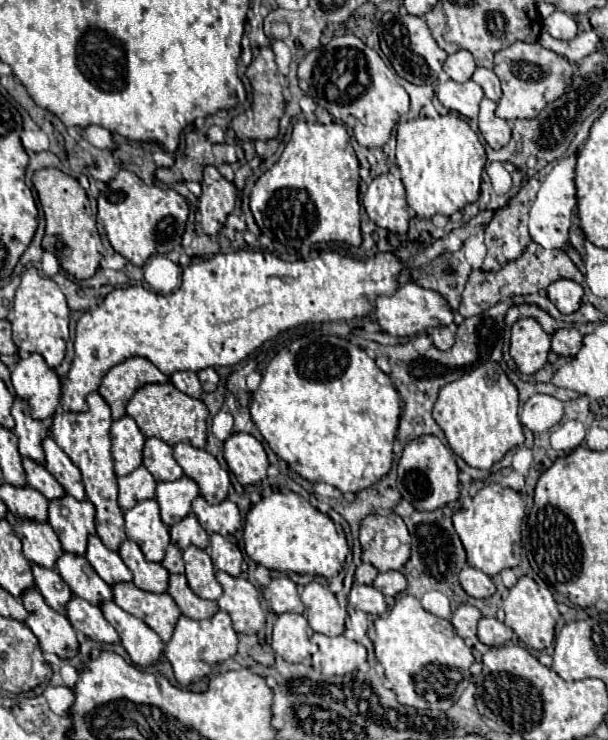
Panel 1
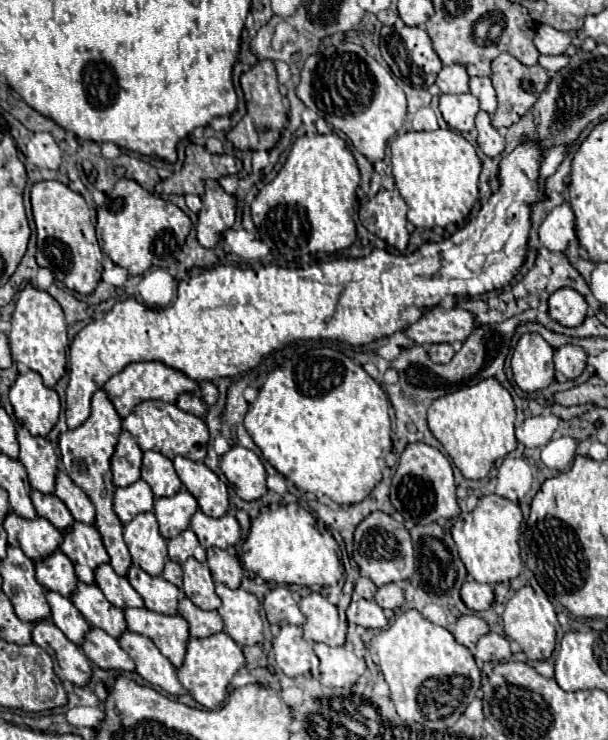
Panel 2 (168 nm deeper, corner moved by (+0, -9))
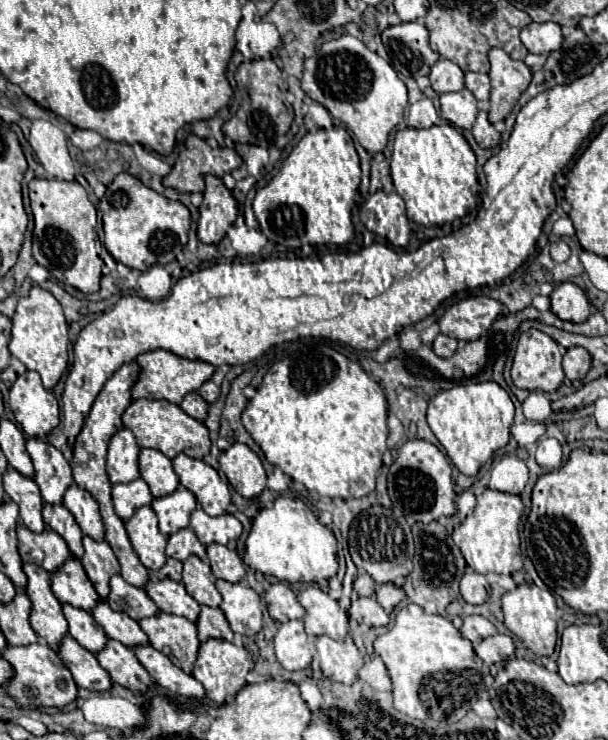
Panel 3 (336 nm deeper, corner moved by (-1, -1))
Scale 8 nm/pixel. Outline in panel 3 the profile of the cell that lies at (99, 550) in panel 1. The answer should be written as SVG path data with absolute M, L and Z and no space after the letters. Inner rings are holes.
M115 574L111 578L109 588L111 588L111 592L109 592L107 600L113 606L113 610L125 612L133 620L141 620L141 618L147 618L147 616L153 616L159 612L159 608L147 596L147 592L143 588L127 584L121 574Z

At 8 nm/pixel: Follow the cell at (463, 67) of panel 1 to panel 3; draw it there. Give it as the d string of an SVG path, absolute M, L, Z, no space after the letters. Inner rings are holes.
M439 58L437 64L431 68L429 80L431 80L431 86L433 86L433 90L437 94L457 92L457 90L463 90L465 88L463 70L455 62L445 60L445 58Z

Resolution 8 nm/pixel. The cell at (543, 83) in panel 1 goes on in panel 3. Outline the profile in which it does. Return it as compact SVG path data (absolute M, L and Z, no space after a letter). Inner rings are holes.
M493 48L489 52L489 78L491 78L491 108L489 120L505 120L519 96L527 90L531 82L531 68L523 60L513 60L505 50Z

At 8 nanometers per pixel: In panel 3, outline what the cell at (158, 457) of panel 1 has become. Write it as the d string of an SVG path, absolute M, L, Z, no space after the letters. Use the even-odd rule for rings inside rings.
M155 448L141 450L139 470L141 470L141 478L149 484L151 494L155 498L171 494L179 486L179 476L175 474L171 460Z

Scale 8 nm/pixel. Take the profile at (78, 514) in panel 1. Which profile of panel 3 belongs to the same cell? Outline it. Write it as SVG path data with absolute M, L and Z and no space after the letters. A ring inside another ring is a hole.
M83 536L83 546L85 546L85 554L81 556L81 564L83 564L89 580L93 582L97 594L101 598L107 598L109 578L113 574L119 574L117 556L113 554L111 546L105 540L97 542L91 536Z

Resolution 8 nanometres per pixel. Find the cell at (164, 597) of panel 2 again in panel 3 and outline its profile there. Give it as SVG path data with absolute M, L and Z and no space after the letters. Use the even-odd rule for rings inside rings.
M151 574L145 584L145 592L149 594L149 598L157 604L157 608L161 612L185 616L191 622L197 620L199 604L193 600L193 596L187 594L187 590L181 582L175 582L171 578L161 580Z

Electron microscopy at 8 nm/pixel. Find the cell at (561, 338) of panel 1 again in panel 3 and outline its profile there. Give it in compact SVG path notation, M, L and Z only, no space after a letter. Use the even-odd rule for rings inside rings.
M571 346L563 354L563 370L569 380L581 380L591 368L591 354L581 346Z

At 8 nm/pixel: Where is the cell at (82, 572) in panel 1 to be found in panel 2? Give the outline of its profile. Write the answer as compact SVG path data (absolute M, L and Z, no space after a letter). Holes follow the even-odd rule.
M78 582L78 588L72 594L72 602L82 612L82 616L88 620L90 626L100 626L104 632L108 632L114 638L120 638L128 630L124 612L114 608L104 598L100 588Z

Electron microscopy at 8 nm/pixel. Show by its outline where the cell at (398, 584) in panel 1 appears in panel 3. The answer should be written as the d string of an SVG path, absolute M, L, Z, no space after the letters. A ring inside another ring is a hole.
M387 582L387 584L379 584L377 586L377 602L387 610L391 612L395 606L399 606L405 598L405 592L401 586L393 584L393 582Z

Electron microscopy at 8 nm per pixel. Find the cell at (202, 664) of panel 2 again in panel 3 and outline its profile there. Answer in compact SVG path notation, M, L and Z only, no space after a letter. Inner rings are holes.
M209 638L209 640L201 642L201 646L199 646L197 660L195 660L191 676L203 684L205 694L207 694L209 700L213 700L215 704L223 704L223 702L229 702L247 684L245 674L251 668L253 668L253 658L243 646L233 644L229 640Z

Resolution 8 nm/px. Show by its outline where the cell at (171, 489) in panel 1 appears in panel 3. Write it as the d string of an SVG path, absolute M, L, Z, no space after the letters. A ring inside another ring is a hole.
M179 486L175 492L167 494L167 496L159 496L153 500L151 508L155 510L157 518L159 518L159 530L169 536L175 534L181 528L189 526L189 516L195 510L197 500L193 496L191 490L187 490L185 486Z

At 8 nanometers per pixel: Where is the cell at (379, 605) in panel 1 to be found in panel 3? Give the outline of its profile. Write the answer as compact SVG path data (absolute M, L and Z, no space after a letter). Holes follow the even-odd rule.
M357 598L348 610L349 622L363 622L367 626L387 626L389 616L375 598Z

